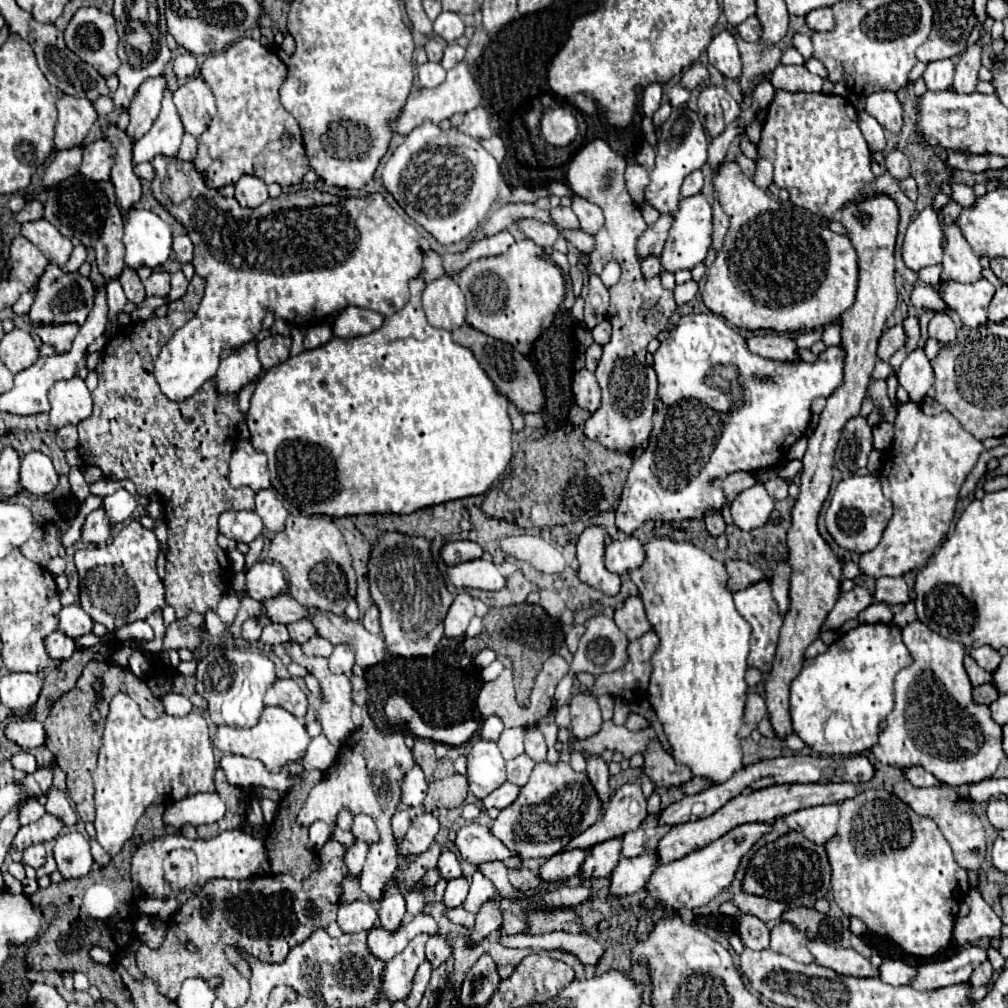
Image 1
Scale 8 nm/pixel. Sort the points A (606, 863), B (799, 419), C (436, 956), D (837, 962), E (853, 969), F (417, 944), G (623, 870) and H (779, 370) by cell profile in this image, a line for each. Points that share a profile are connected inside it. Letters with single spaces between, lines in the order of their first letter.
A
B H
C
D E
F
G

